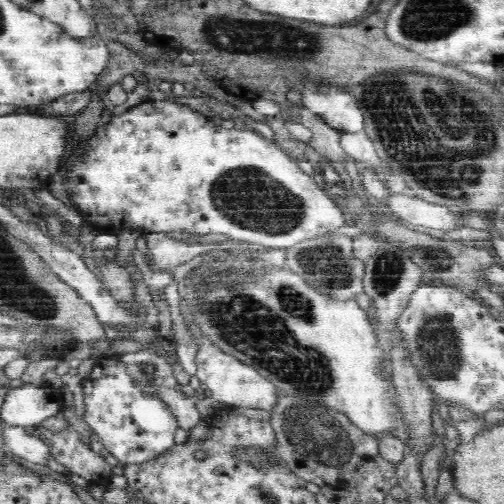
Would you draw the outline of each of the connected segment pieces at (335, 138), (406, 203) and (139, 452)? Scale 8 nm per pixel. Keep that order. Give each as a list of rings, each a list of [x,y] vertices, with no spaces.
[[[304,106],[300,108],[297,120],[312,132],[308,142],[310,146],[330,160],[342,160],[342,162],[345,160],[347,153],[340,144],[342,132],[330,128],[319,116]]]
[[[389,193],[386,206],[388,213],[393,213],[406,222],[449,231],[462,226],[461,216],[450,212],[448,207],[440,206],[407,194]]]
[[[118,356],[96,359],[91,373],[81,384],[86,404],[83,420],[120,464],[138,465],[152,461],[175,446],[175,433],[179,427],[174,414],[158,396],[142,393],[136,387],[124,361]]]

